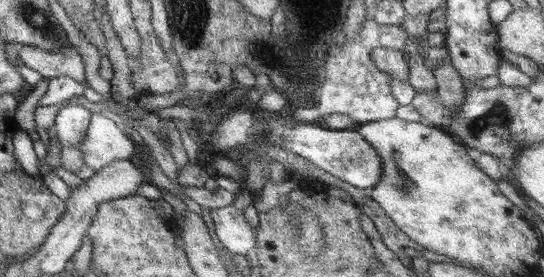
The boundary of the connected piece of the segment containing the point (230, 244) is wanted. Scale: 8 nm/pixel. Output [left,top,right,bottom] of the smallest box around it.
[210,190,257,256]

